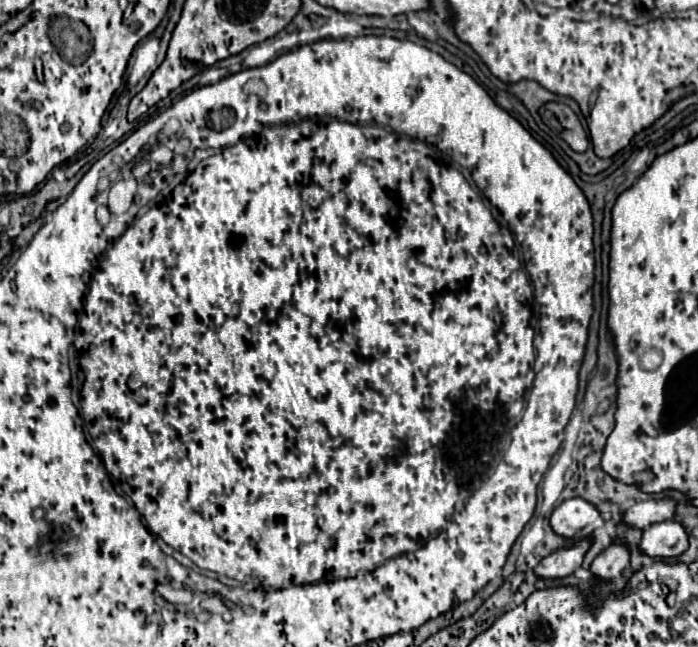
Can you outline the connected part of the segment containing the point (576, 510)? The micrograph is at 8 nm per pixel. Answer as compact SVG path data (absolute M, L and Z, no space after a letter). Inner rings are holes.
M575 496L575 498L563 500L553 510L549 524L559 536L573 538L575 532L583 532L583 528L591 528L597 516L599 516L599 510L591 502Z

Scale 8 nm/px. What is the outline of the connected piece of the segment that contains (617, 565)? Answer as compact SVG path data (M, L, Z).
M613 542L607 546L591 564L591 572L605 580L617 578L629 564L629 546L623 542Z

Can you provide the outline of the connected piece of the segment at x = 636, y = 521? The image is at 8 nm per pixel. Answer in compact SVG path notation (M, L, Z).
M661 498L661 500L647 500L647 502L637 502L633 504L627 514L625 514L625 522L635 526L635 528L647 528L653 522L663 522L663 520L671 520L677 512L677 502L673 502L671 498Z

